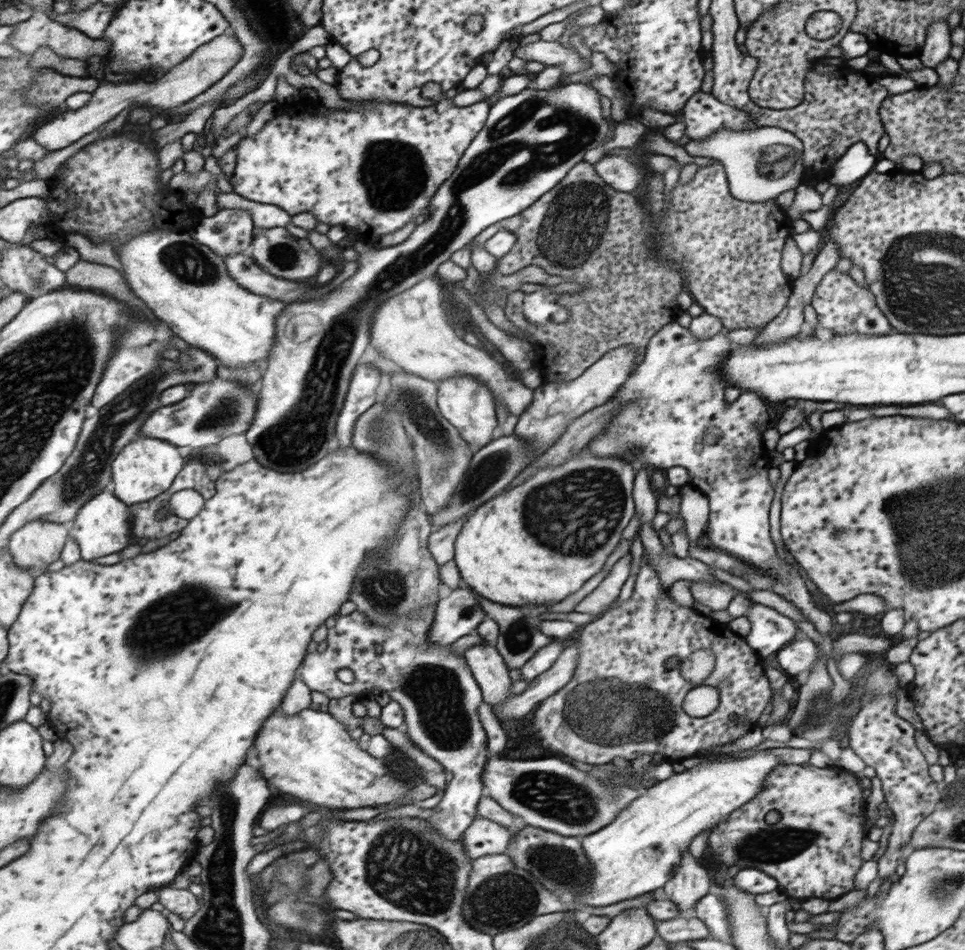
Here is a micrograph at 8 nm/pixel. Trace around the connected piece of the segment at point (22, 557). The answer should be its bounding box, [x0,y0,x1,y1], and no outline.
[8,520,70,574]

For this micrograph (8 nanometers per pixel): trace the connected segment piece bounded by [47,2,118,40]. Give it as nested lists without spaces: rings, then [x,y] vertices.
[[[97,2],[95,7],[91,6],[89,10],[83,10],[79,14],[75,14],[75,12],[57,14],[53,8],[47,13],[54,21],[61,22],[61,24],[75,28],[91,38],[99,40],[105,34],[105,30],[109,28],[116,10],[118,10],[117,6]]]

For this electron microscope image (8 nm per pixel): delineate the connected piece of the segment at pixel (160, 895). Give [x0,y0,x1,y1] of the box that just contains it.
[155,886,201,921]

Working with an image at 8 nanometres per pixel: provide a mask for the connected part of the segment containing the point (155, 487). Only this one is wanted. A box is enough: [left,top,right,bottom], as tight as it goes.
[113,436,187,506]

